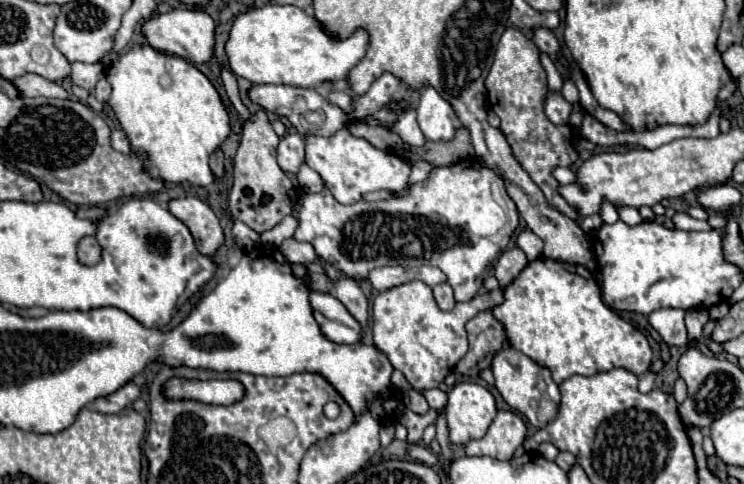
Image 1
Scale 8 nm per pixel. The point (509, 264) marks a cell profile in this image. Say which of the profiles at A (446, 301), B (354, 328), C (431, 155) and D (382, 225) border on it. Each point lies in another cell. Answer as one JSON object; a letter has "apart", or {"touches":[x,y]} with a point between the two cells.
{"A":"apart","B":"apart","C":"apart","D":{"touches":[496,258]}}

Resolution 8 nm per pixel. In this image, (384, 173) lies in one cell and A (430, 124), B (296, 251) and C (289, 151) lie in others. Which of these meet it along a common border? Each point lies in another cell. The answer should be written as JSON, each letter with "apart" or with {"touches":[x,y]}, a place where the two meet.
{"A":"apart","B":"apart","C":{"touches":[304,149]}}

